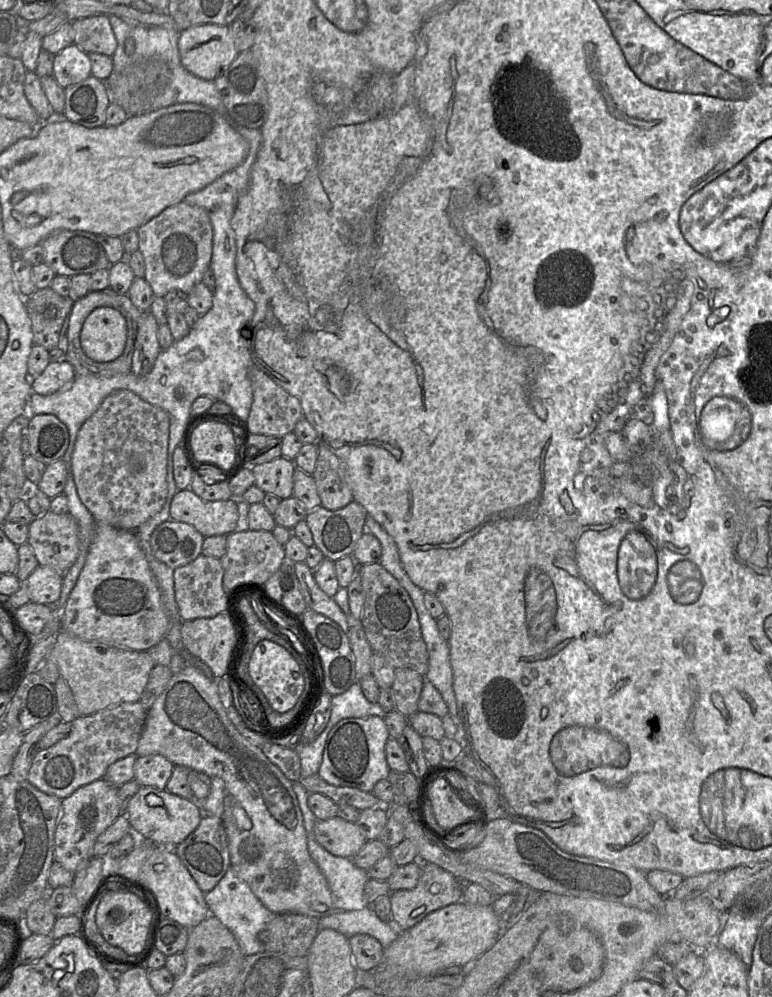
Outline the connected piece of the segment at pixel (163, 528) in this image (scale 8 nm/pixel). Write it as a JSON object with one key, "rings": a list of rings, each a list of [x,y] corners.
{"rings":[[[169,519],[153,531],[150,545],[156,559],[176,569],[201,554],[203,540],[204,536],[192,525]]]}

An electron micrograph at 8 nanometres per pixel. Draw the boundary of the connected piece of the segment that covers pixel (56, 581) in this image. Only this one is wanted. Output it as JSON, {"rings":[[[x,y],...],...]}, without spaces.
{"rings":[[[38,565],[37,568],[21,582],[25,587],[30,602],[55,606],[62,589],[62,573],[50,566]]]}

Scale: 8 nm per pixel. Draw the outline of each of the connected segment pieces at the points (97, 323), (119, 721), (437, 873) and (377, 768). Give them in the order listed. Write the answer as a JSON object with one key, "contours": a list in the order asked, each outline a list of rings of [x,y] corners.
{"contours":[[[[98,307],[86,318],[80,332],[80,344],[87,357],[96,362],[111,362],[124,351],[127,323],[113,307]]],[[[138,701],[79,716],[70,723],[71,729],[65,738],[36,753],[28,772],[28,782],[62,800],[79,787],[103,778],[110,765],[136,753],[147,712]]],[[[422,863],[417,885],[410,890],[397,890],[390,893],[392,923],[400,931],[405,931],[423,920],[428,914],[450,904],[460,902],[463,889],[454,875],[433,863]]],[[[373,715],[340,720],[327,736],[318,775],[334,786],[372,792],[375,784],[388,778],[390,772],[385,756],[388,739],[389,733],[382,717]]]]}

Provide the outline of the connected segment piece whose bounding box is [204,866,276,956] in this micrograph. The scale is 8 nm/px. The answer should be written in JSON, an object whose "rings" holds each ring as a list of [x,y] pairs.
{"rings":[[[231,866],[215,887],[204,896],[211,915],[218,918],[233,933],[244,956],[265,951],[258,934],[275,918],[276,914],[261,903]]]}

